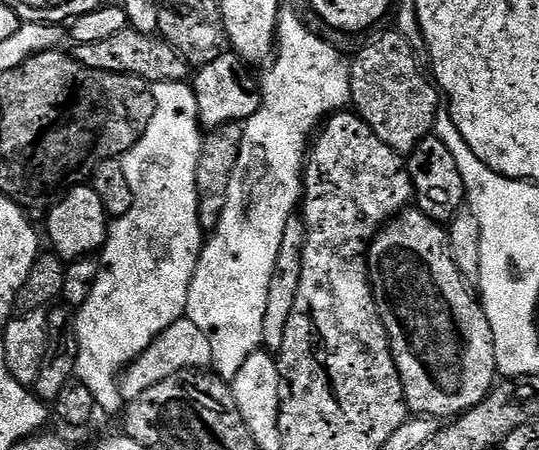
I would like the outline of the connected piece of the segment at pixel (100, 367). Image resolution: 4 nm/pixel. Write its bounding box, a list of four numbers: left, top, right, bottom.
[73,82,205,413]

